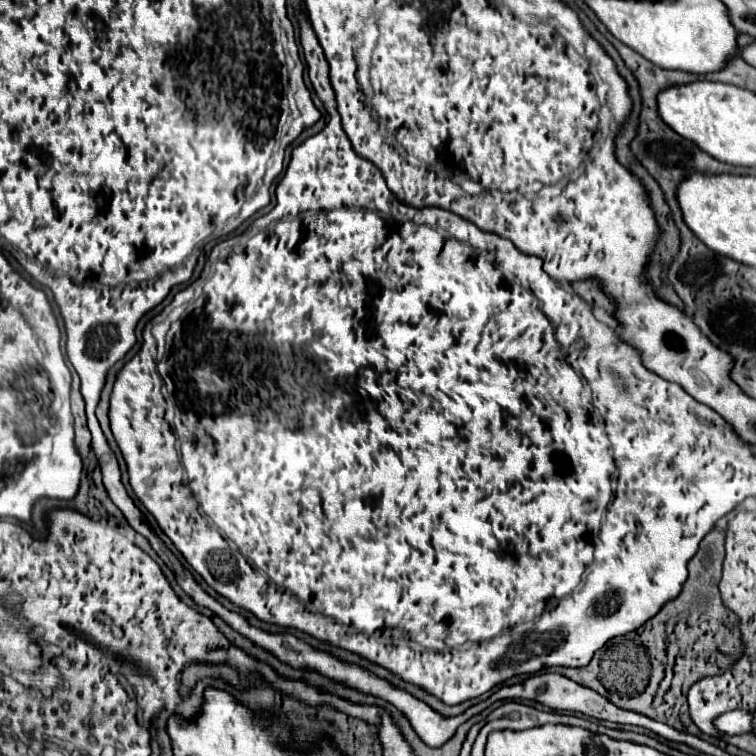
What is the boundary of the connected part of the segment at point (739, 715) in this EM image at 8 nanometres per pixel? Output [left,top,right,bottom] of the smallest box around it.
[714,711,752,735]

